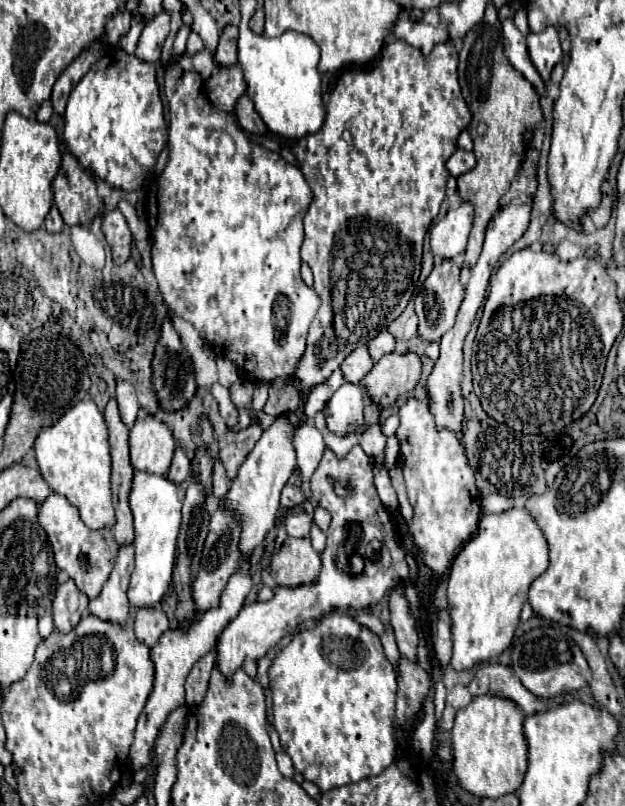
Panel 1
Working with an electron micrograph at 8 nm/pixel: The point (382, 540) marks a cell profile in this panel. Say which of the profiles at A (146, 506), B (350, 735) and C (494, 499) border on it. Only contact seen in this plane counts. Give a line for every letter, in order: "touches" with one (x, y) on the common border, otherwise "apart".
A: apart
B: touches (338, 609)
C: apart

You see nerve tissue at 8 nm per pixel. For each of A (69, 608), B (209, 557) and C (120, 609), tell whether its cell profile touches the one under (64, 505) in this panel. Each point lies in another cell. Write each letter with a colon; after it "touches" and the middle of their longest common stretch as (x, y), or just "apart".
A: touches (79, 588)
B: apart
C: touches (108, 576)

